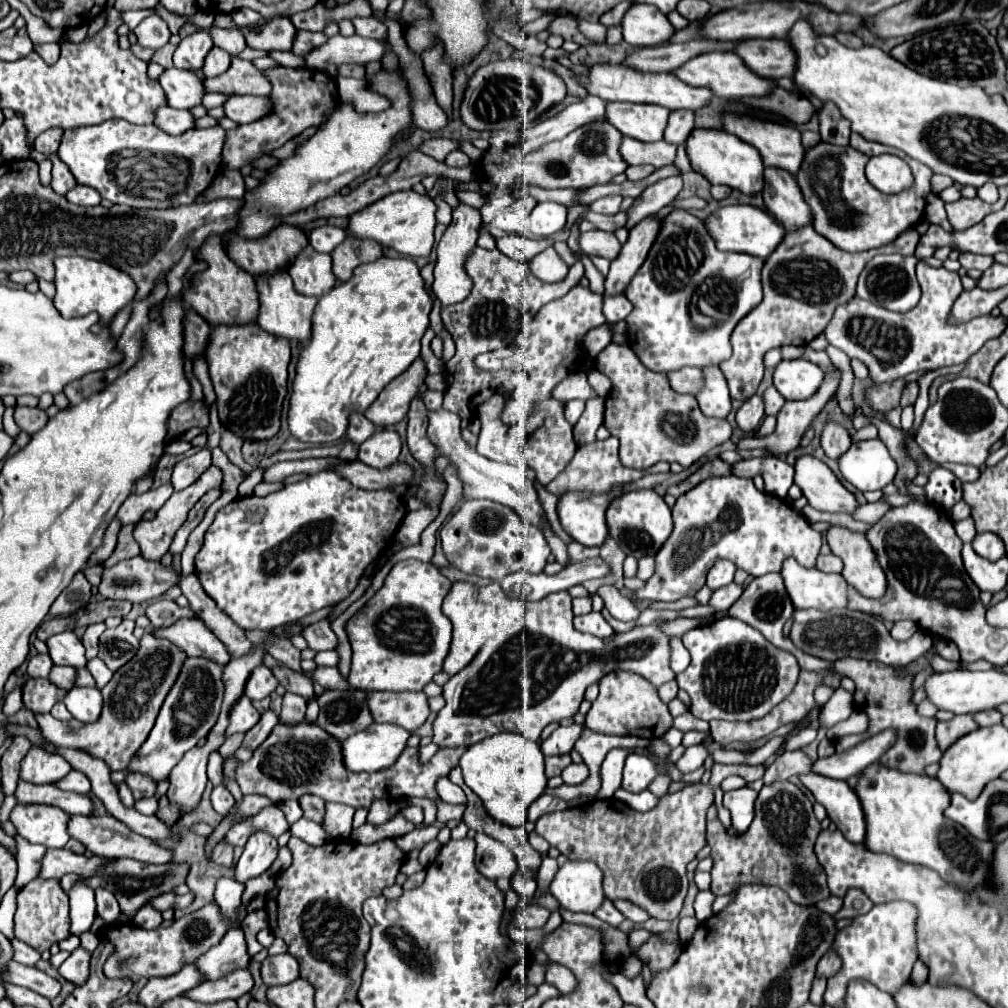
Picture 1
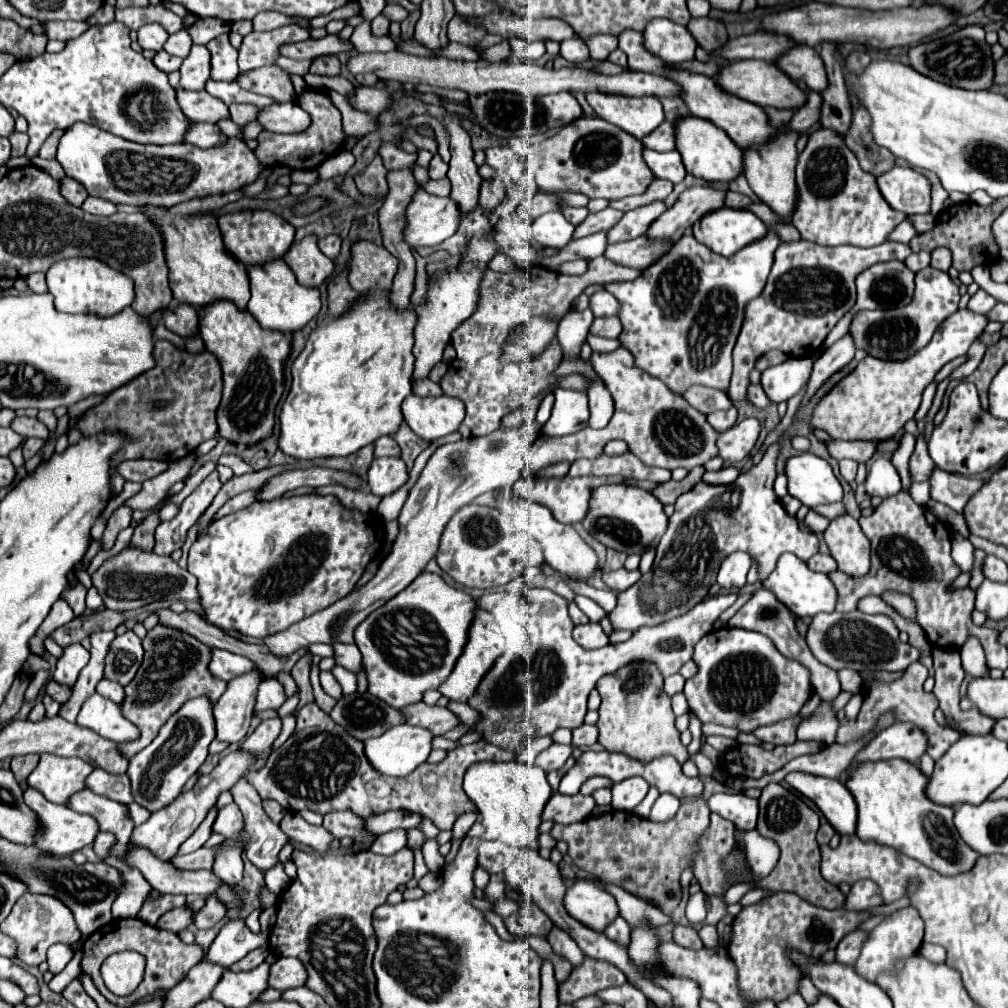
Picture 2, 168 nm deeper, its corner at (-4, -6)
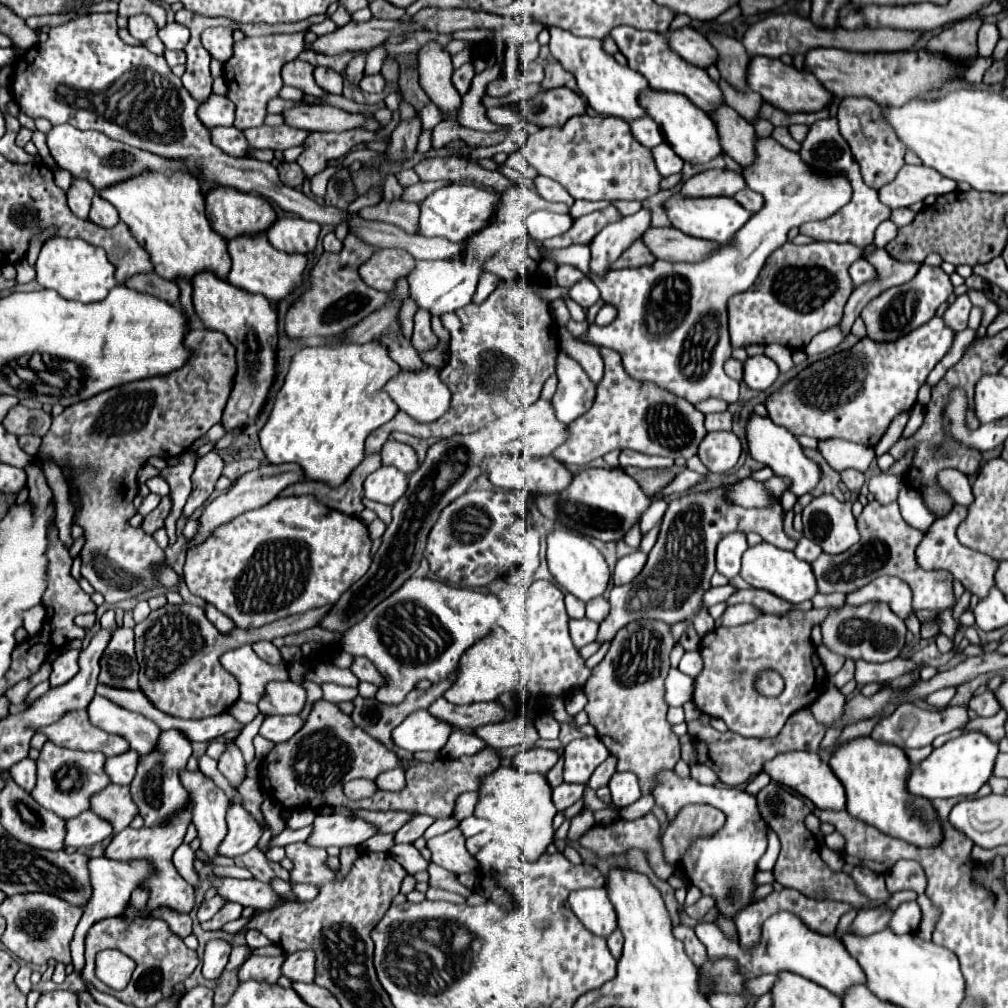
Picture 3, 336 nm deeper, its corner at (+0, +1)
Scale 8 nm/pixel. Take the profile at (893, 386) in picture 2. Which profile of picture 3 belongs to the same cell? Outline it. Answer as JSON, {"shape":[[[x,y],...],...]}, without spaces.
{"shape":[[[933,317],[923,327],[891,343],[877,343],[865,337],[853,347],[853,363],[851,349],[817,361],[803,369],[781,391],[773,393],[765,401],[765,407],[771,421],[789,429],[795,437],[841,437],[865,447],[875,447],[893,417],[915,405],[919,387],[925,385],[931,369],[949,353],[953,339],[955,331],[943,325],[943,317]]]}

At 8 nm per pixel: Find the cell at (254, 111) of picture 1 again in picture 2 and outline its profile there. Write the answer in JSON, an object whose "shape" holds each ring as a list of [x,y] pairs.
{"shape":[[[297,102],[273,104],[269,108],[263,108],[257,120],[265,126],[265,130],[285,134],[303,132],[311,126],[311,116]]]}

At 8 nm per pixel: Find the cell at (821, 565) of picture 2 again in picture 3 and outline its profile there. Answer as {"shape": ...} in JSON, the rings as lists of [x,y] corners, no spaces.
{"shape":[[[801,537],[799,539],[799,543],[797,543],[797,547],[795,547],[795,551],[793,551],[801,561],[807,561],[807,563],[813,563],[821,553],[823,553],[823,549],[815,543],[815,541],[811,541],[811,539],[807,539],[807,537]]]}

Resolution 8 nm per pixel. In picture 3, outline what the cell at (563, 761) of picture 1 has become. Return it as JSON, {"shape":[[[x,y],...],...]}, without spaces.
{"shape":[[[563,757],[559,759],[559,763],[547,773],[547,781],[549,781],[549,785],[551,787],[557,787],[557,785],[561,785],[563,783],[563,777],[561,777],[561,771],[563,771]]]}

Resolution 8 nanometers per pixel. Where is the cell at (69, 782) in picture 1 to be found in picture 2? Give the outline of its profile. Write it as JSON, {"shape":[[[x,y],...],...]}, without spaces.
{"shape":[[[95,768],[93,774],[87,778],[87,788],[103,794],[111,800],[123,802],[123,804],[131,804],[131,782],[127,774],[111,774],[105,772],[101,768]]]}

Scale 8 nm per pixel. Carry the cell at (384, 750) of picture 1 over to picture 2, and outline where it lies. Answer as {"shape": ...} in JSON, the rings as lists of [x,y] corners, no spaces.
{"shape":[[[399,724],[385,732],[379,738],[371,738],[365,742],[365,756],[369,758],[371,766],[385,774],[385,776],[407,776],[411,774],[419,764],[423,764],[433,748],[433,732],[423,728],[423,726],[413,726],[413,724]]]}

